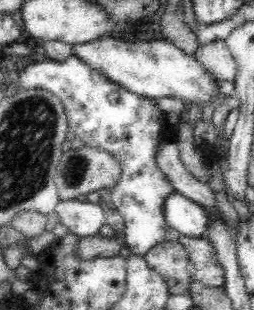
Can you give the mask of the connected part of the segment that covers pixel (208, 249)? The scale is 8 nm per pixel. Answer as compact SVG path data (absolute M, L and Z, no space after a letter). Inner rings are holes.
M180 235L177 240L184 245L188 253L193 281L197 280L205 287L225 286L224 271L218 265L216 258L212 260L214 258L212 243L198 237L190 238L184 235Z

